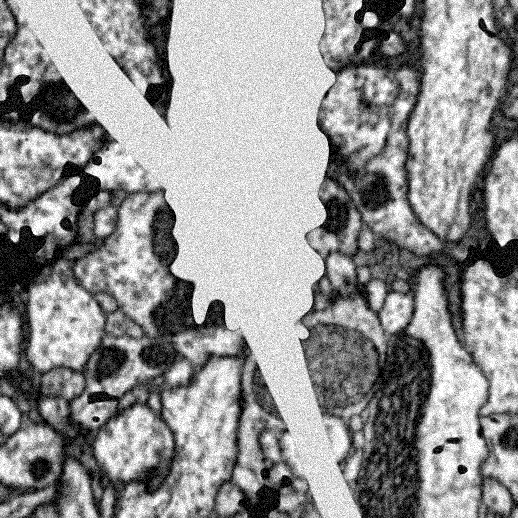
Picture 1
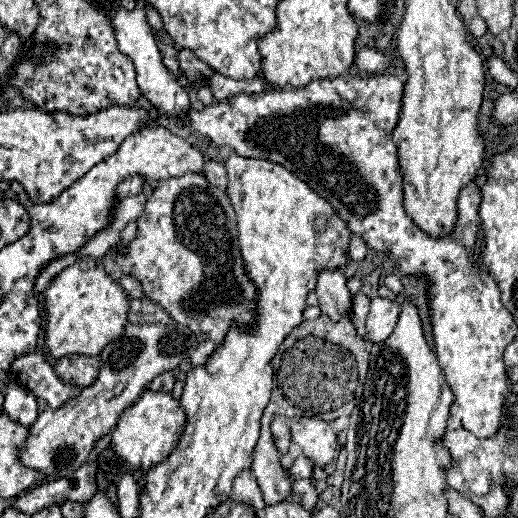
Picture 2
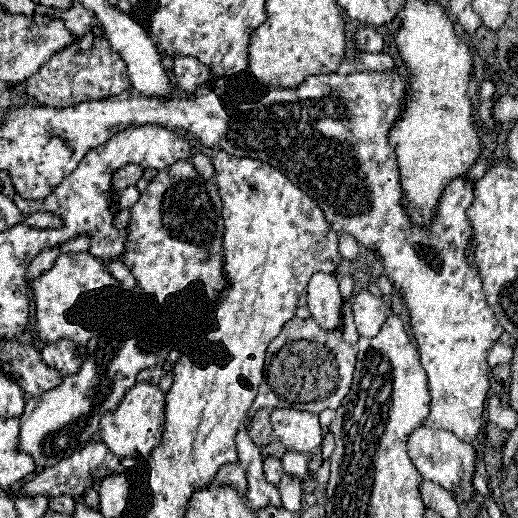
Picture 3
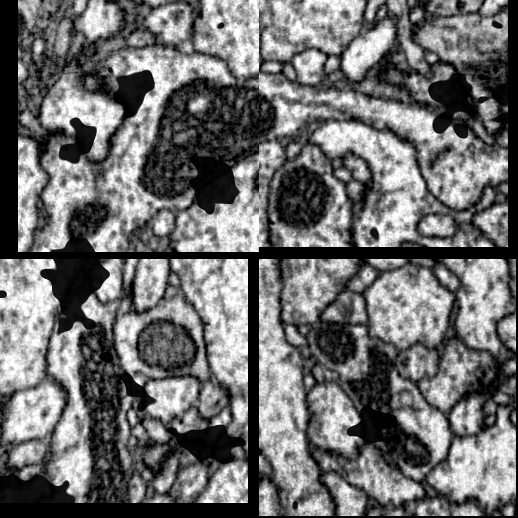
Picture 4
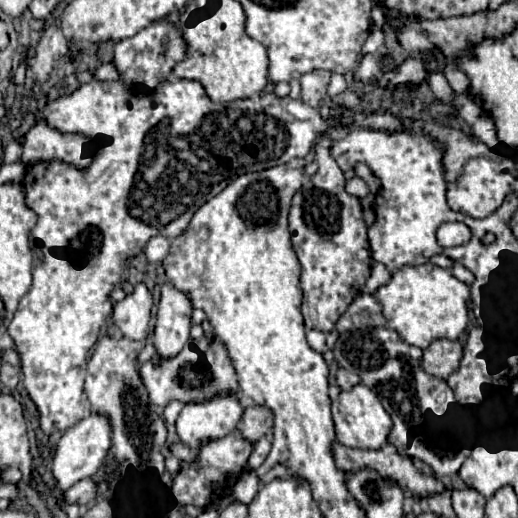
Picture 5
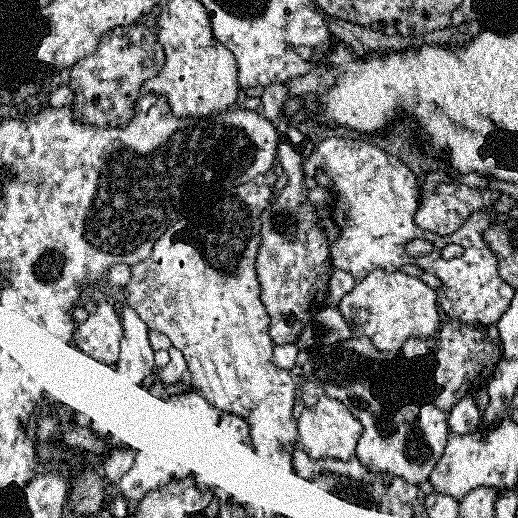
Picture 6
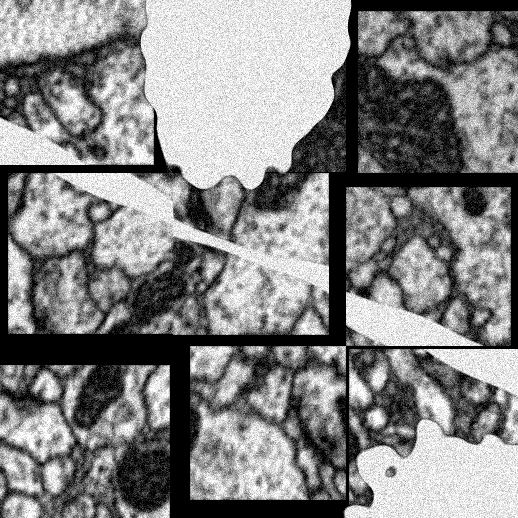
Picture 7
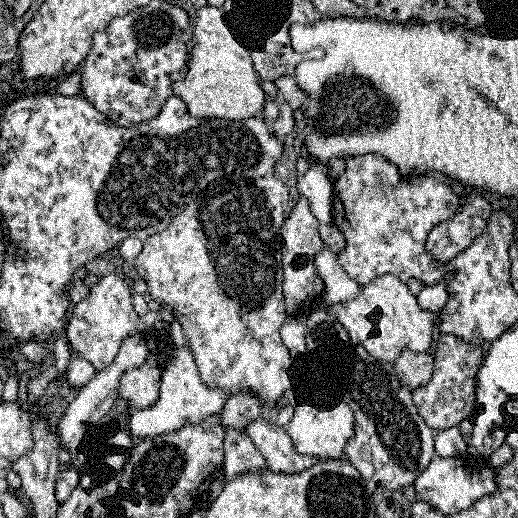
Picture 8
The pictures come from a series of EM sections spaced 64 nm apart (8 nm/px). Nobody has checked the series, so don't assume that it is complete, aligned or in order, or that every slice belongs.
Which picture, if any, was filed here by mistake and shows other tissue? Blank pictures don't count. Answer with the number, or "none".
none

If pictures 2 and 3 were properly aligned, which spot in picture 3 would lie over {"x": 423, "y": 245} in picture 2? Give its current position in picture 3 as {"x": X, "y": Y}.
{"x": 412, "y": 243}

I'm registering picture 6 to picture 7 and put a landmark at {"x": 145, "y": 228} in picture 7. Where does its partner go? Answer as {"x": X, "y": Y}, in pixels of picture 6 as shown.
{"x": 384, "y": 300}

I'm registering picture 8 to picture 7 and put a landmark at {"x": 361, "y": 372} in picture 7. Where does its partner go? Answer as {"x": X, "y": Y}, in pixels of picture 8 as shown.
{"x": 146, "y": 402}

